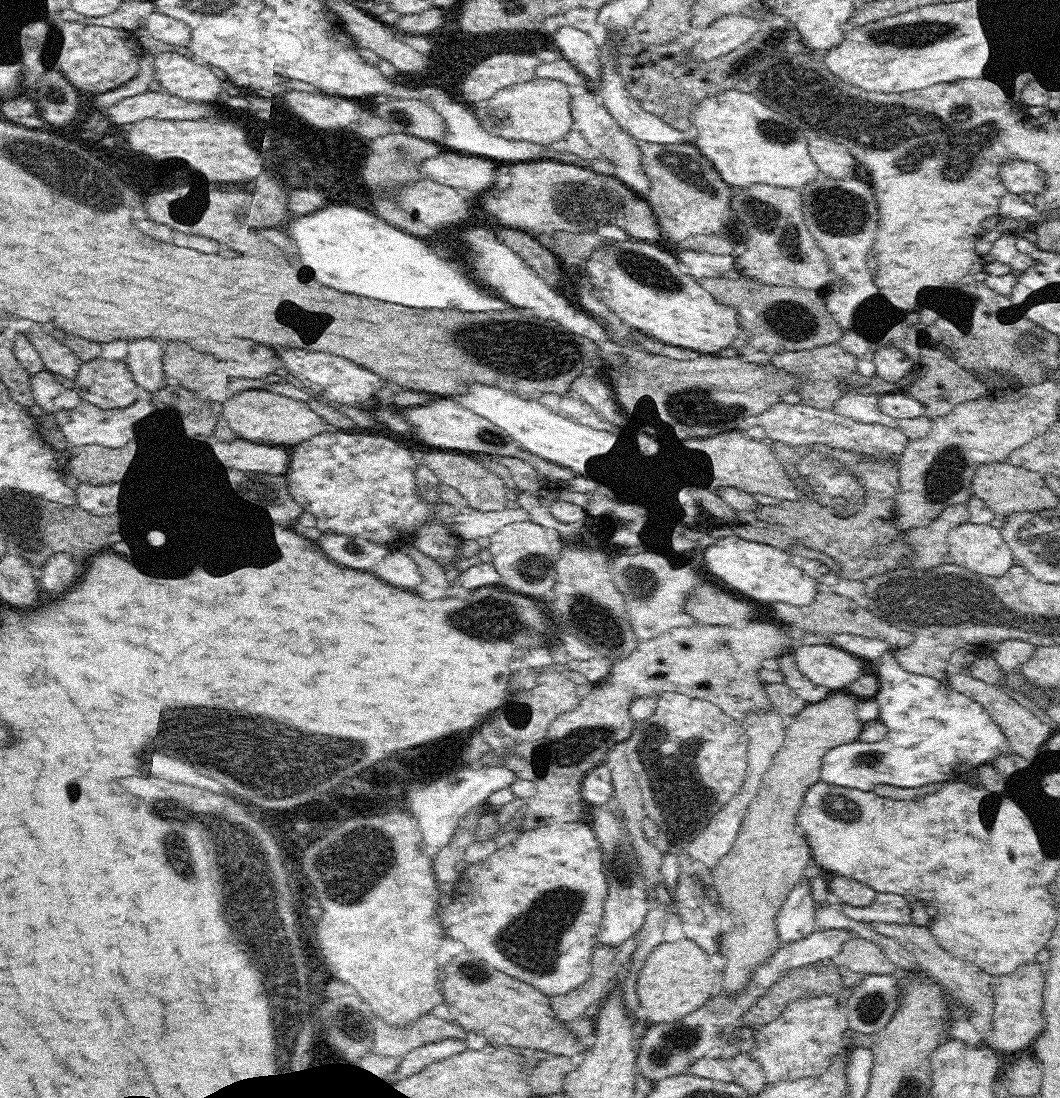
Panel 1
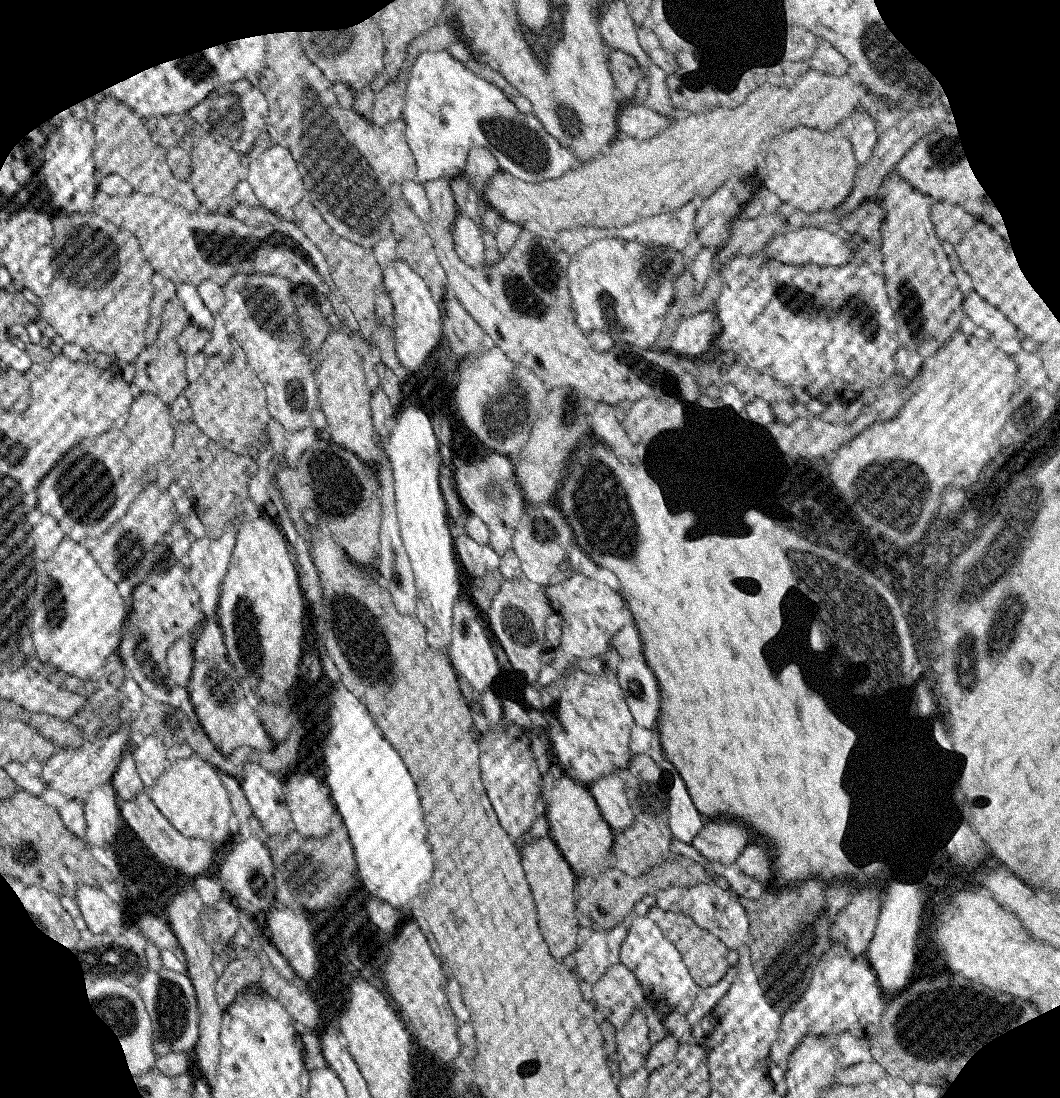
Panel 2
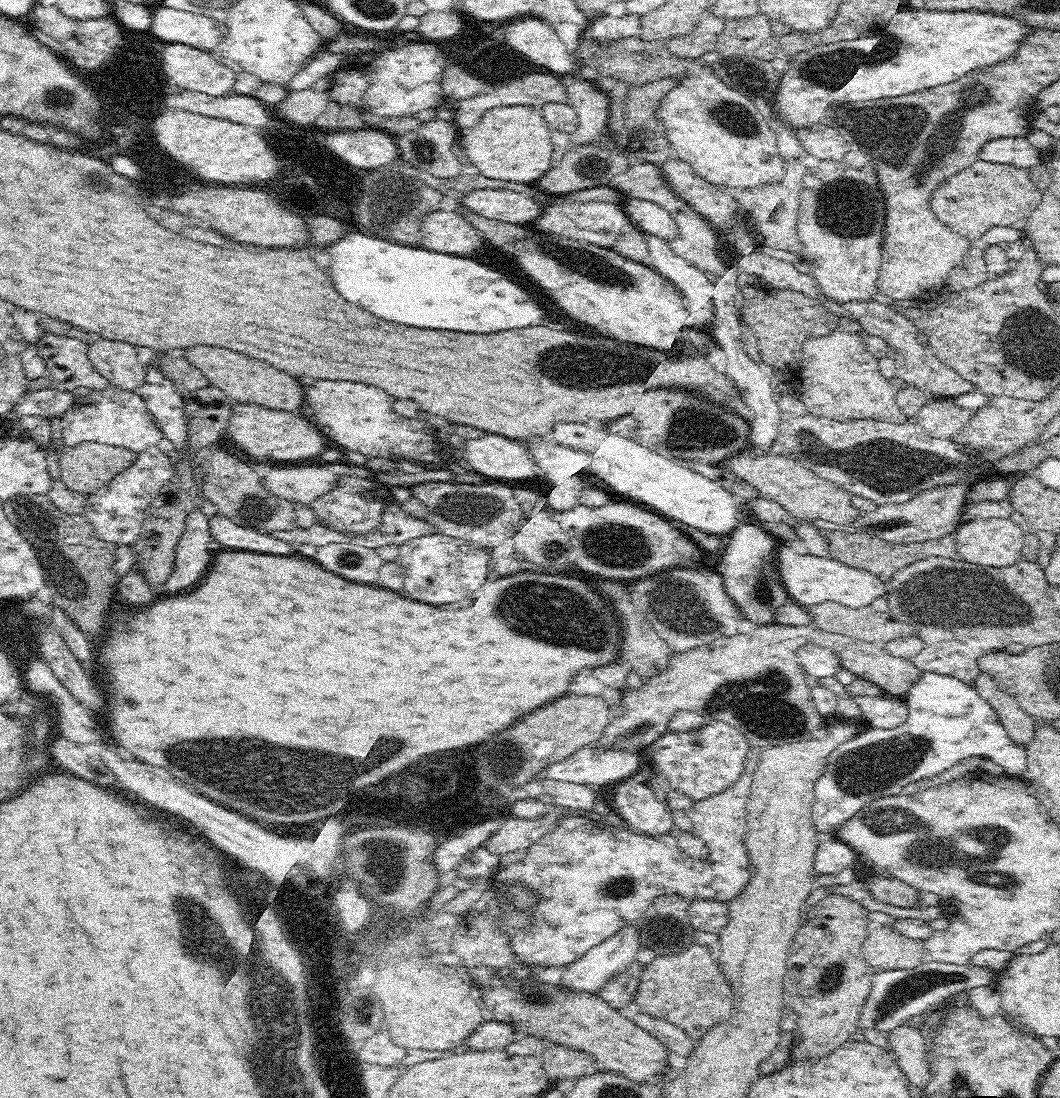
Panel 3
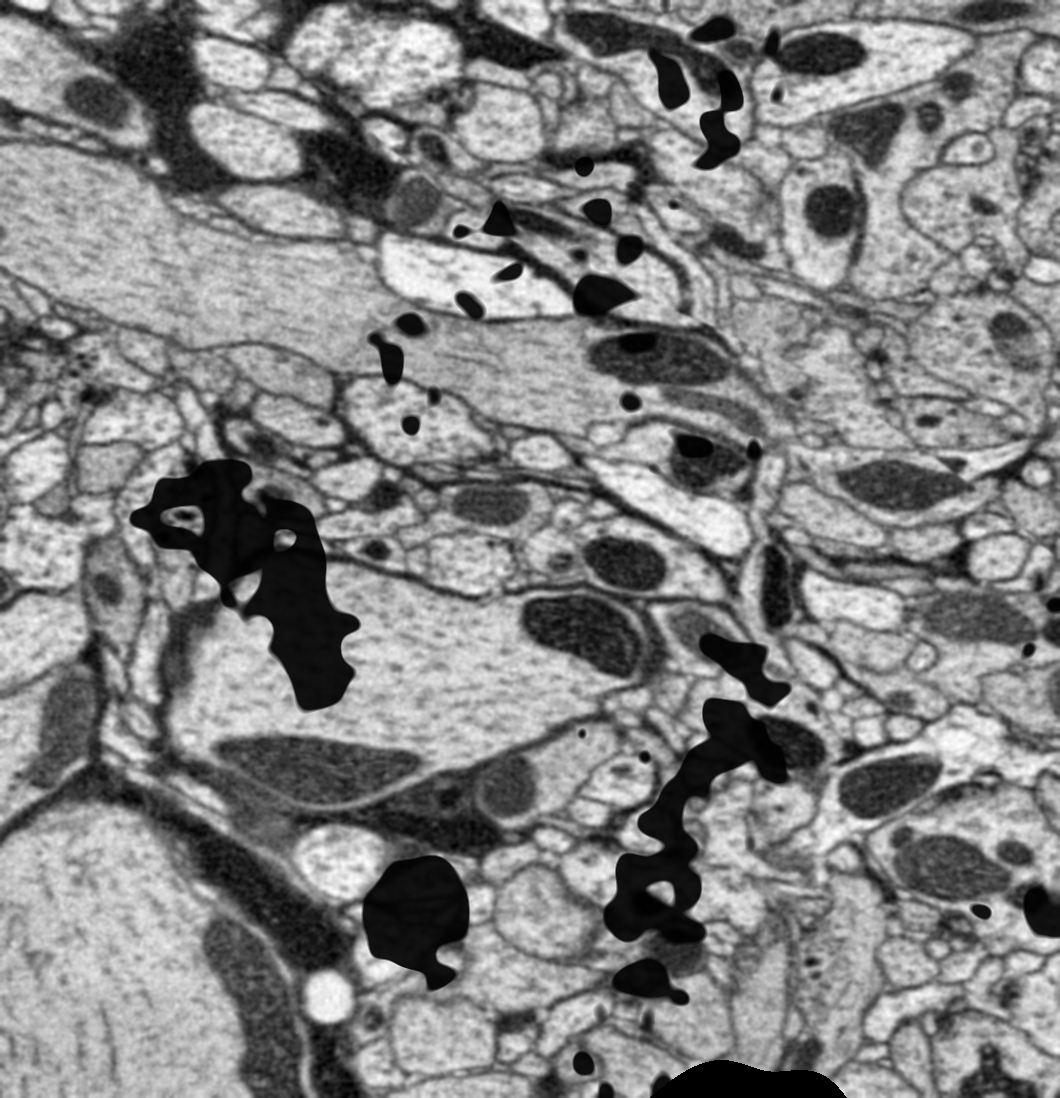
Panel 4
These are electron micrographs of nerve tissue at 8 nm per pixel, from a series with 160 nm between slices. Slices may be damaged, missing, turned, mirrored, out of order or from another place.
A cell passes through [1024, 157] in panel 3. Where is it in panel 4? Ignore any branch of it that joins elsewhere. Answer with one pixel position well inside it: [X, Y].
[973, 150]

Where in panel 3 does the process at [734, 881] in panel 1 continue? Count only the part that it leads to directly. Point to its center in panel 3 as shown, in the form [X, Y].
[781, 840]

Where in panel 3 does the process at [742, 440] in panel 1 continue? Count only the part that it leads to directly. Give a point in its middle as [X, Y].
[798, 490]

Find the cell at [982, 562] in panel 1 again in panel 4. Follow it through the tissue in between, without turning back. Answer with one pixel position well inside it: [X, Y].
[1000, 557]

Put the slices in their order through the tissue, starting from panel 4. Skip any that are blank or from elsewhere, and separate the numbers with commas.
4, 3, 2, 1

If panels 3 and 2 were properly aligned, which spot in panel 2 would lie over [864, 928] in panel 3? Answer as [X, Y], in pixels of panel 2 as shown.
[659, 57]

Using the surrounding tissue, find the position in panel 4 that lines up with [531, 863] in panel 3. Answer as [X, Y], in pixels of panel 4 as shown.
[535, 882]

